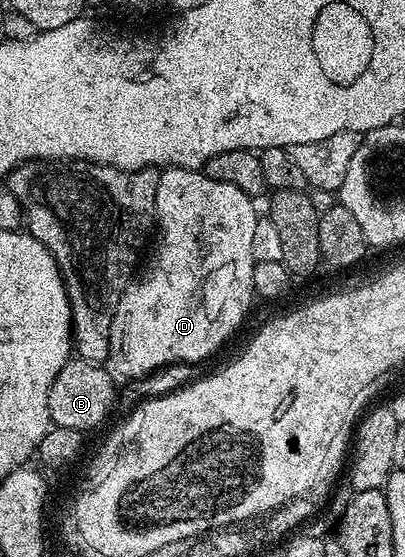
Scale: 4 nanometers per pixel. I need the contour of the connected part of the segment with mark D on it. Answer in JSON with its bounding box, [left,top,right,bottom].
[108,167,258,381]

